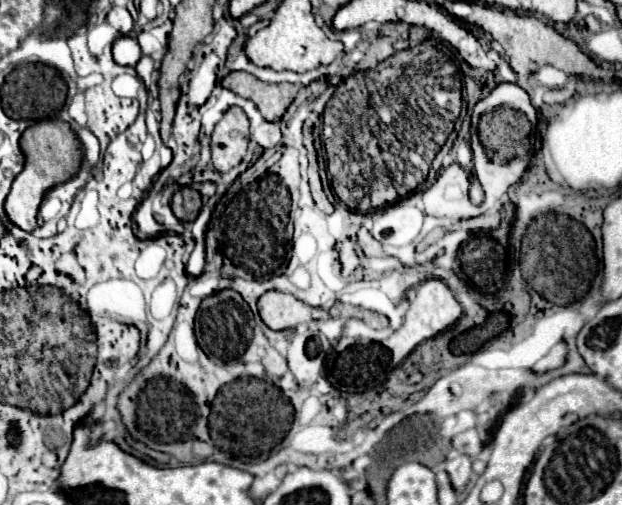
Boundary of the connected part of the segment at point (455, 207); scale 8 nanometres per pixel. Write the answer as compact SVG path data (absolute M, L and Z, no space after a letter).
M450 165L442 171L436 183L424 191L424 207L428 215L470 219L484 213L468 199L468 175L460 165Z

